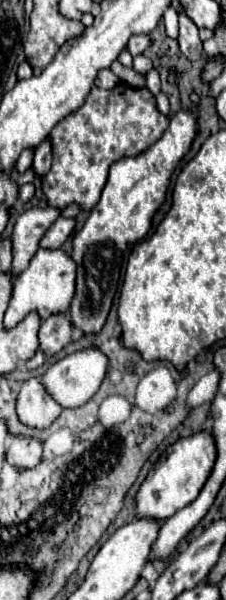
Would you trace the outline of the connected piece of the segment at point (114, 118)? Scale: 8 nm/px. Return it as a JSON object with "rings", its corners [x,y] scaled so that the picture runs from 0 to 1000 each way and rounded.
{"rings":[[[553,142],[482,152],[412,145],[376,175],[305,192],[305,198],[252,205],[217,225],[235,275],[181,302],[208,342],[288,348],[314,338],[341,338],[358,352],[403,352],[473,302],[491,272],[650,252],[721,225],[739,208],[748,198],[704,188],[686,162],[650,145],[597,148]]]}

